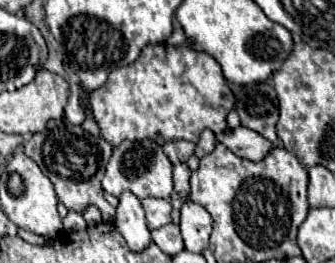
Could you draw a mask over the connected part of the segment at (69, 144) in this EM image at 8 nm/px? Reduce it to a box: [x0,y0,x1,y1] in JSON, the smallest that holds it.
[25,121,115,223]

